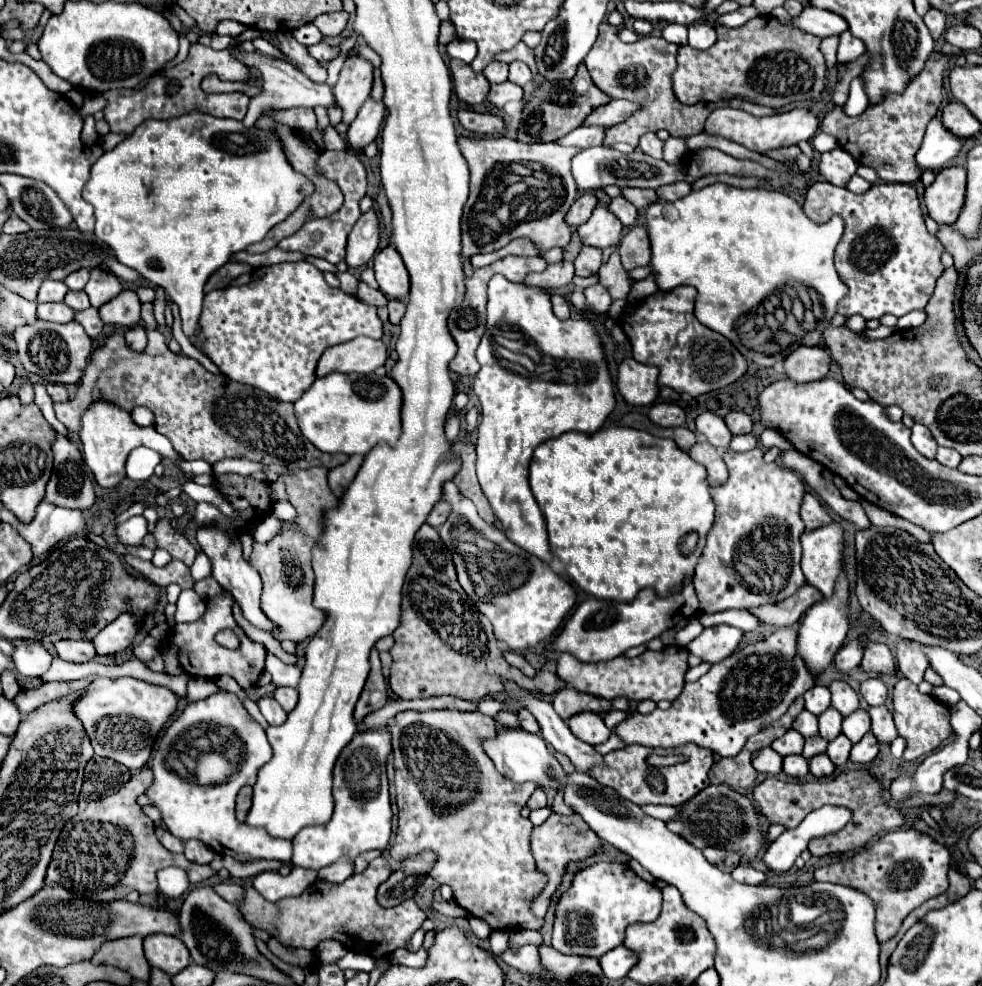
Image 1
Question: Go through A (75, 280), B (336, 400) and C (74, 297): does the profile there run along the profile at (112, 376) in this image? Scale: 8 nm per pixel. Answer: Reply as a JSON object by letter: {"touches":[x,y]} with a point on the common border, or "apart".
{"A":"apart","B":{"touches":[310,440]},"C":"apart"}

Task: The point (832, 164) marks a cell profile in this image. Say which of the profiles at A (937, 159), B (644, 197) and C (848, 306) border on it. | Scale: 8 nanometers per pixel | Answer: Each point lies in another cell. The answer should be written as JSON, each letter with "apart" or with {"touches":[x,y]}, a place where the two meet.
{"A":"apart","B":"apart","C":{"touches":[834,184]}}

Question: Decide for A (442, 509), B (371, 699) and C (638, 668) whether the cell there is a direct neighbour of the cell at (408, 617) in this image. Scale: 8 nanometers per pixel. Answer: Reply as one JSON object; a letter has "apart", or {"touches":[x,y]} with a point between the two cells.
{"A":{"touches":[430,525]},"B":{"touches":[388,686]},"C":{"touches":[561,677]}}

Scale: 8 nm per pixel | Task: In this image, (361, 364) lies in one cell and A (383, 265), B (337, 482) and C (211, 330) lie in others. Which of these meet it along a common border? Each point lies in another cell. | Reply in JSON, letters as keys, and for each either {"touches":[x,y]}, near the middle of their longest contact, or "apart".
{"A":"apart","B":"apart","C":{"touches":[339,343]}}

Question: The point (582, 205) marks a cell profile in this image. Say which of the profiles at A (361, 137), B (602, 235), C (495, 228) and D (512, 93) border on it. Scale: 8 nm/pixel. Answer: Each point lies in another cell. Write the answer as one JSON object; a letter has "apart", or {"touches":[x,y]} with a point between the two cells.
{"A":"apart","B":{"touches":[588,218]},"C":{"touches":[568,210]},"D":"apart"}

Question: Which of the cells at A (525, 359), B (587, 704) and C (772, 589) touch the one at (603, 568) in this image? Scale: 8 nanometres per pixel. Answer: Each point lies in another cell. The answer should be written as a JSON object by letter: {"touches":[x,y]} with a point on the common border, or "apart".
{"A":{"touches":[531,489]},"B":"apart","C":{"touches":[709,530]}}

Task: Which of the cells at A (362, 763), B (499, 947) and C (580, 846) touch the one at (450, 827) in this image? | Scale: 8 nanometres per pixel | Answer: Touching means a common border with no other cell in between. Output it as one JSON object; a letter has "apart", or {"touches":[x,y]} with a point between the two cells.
{"A":{"touches":[391,739]},"B":{"touches":[501,929]},"C":{"touches":[540,871]}}

